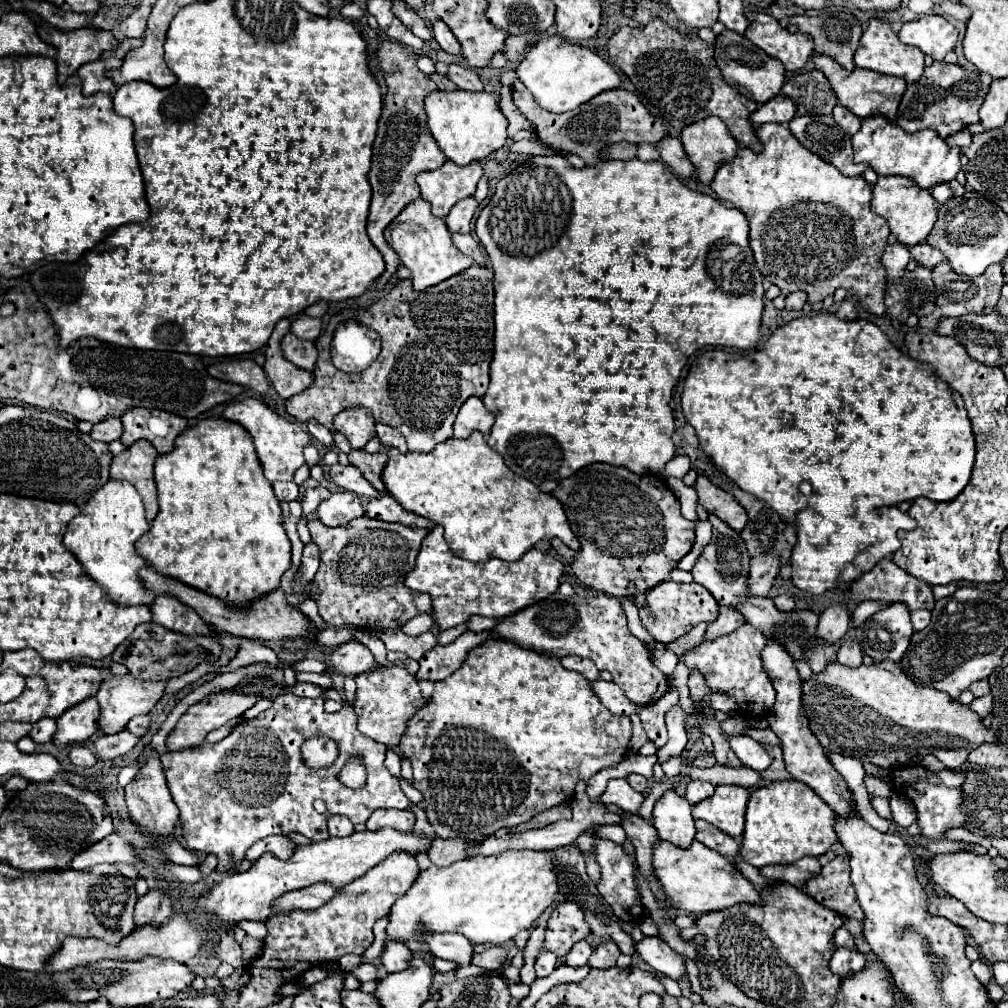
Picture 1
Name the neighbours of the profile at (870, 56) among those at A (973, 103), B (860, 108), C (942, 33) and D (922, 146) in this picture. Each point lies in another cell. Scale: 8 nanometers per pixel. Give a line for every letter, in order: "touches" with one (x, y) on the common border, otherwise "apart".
A: touches (919, 78)
B: touches (883, 73)
C: touches (910, 44)
D: apart

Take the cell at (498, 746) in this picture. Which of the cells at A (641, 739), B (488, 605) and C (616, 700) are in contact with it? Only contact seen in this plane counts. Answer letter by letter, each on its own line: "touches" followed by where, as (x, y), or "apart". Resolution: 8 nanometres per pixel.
A: touches (631, 734)
B: apart
C: touches (604, 704)

